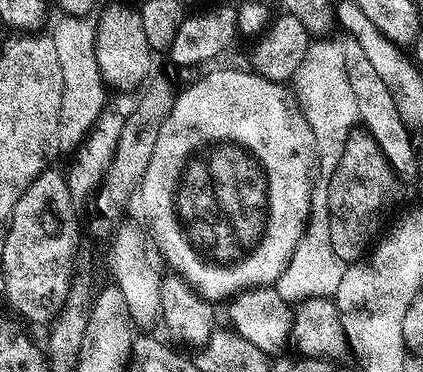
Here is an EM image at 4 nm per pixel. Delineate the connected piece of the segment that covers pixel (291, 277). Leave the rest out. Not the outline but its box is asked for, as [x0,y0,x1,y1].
[272,39,360,302]

